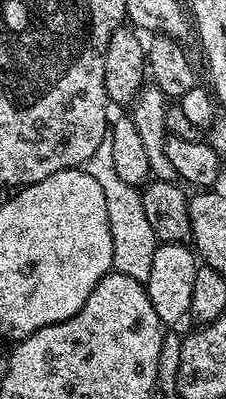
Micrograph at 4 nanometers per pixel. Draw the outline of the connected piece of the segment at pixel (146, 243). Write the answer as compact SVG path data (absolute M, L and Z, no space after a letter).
M105 131L99 146L84 165L89 176L99 183L107 204L108 229L112 239L113 268L124 276L146 282L153 262L159 240L154 235L154 229L148 224L147 215L143 210L141 191L120 178L114 166L113 133Z

